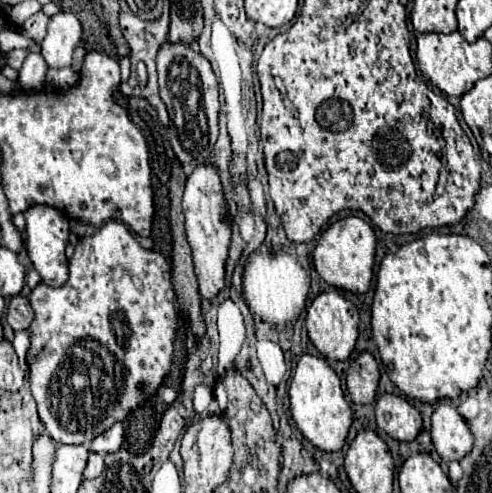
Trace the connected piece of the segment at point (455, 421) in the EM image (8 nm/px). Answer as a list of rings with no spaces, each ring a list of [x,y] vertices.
[[[440,402],[432,414],[432,444],[442,460],[462,460],[472,450],[472,432],[464,418],[448,402]]]

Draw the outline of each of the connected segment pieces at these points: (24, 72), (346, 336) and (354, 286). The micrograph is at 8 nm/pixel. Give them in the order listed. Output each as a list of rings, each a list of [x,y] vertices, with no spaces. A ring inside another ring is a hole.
[[[30,50],[22,68],[20,68],[20,76],[18,76],[18,84],[24,88],[24,90],[32,90],[32,88],[42,88],[44,84],[44,76],[46,76],[46,62],[42,58],[40,52],[36,50]]]
[[[322,292],[320,296],[316,296],[312,300],[312,304],[308,306],[308,316],[306,316],[306,330],[308,330],[308,338],[314,344],[314,348],[326,358],[326,360],[346,360],[354,346],[356,346],[356,338],[358,338],[358,310],[356,306],[346,300],[344,296],[340,296],[338,292]]]
[[[348,216],[334,222],[318,240],[314,250],[314,268],[324,282],[334,288],[354,294],[366,294],[372,284],[372,268],[376,256],[376,236],[368,222],[358,216]]]

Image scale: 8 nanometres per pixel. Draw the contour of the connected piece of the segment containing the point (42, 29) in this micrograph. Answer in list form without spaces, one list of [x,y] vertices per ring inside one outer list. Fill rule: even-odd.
[[[36,12],[22,24],[22,34],[34,38],[36,42],[42,42],[42,38],[46,36],[46,24],[48,24],[48,16],[44,16],[44,12]]]

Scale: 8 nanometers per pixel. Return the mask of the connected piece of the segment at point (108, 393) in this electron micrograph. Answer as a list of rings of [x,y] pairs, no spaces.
[[[110,220],[106,222],[94,236],[86,236],[76,244],[74,256],[70,260],[70,278],[66,284],[52,288],[40,282],[32,294],[30,294],[30,304],[34,310],[34,322],[30,324],[30,350],[28,354],[34,356],[34,362],[30,364],[30,386],[32,386],[32,396],[38,404],[38,414],[40,420],[44,422],[48,434],[58,442],[58,444],[90,444],[94,436],[102,434],[108,430],[114,422],[120,422],[128,416],[128,412],[138,406],[146,396],[150,396],[162,382],[162,378],[168,374],[172,366],[172,352],[174,352],[174,336],[176,336],[176,296],[170,284],[170,264],[160,252],[154,250],[144,250],[138,240],[130,234],[130,230],[118,222]]]

